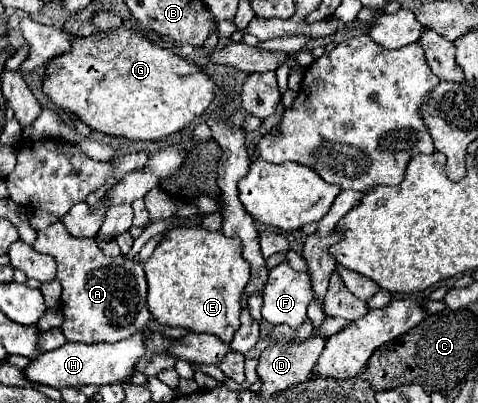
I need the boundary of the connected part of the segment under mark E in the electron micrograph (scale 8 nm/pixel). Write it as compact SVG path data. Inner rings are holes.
M201 226L193 228L173 228L159 242L151 258L143 264L147 276L147 308L151 316L171 328L187 328L191 332L209 332L221 342L231 344L233 334L239 330L241 296L249 282L249 264L241 256L241 242L237 238L227 238L221 230L209 232Z

